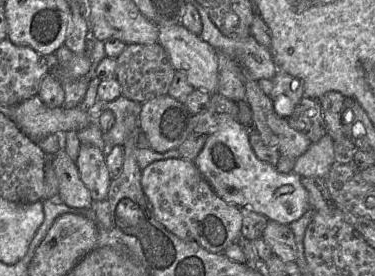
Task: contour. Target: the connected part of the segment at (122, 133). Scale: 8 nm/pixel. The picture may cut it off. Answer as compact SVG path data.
M121 95L113 101L100 101L97 96L95 104L88 111L111 110L114 113L115 121L113 126L105 133L102 133L106 151L114 146L123 145L130 132L139 130L139 114L142 103L130 100Z

